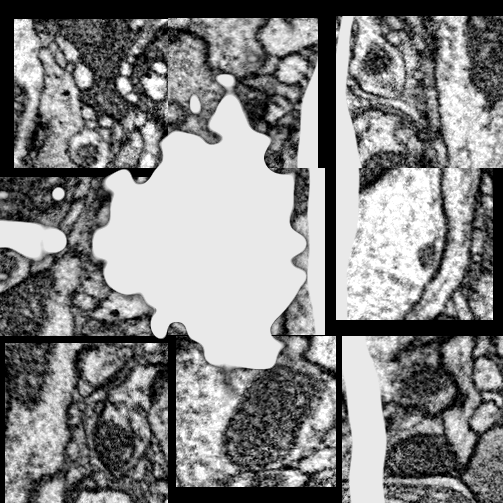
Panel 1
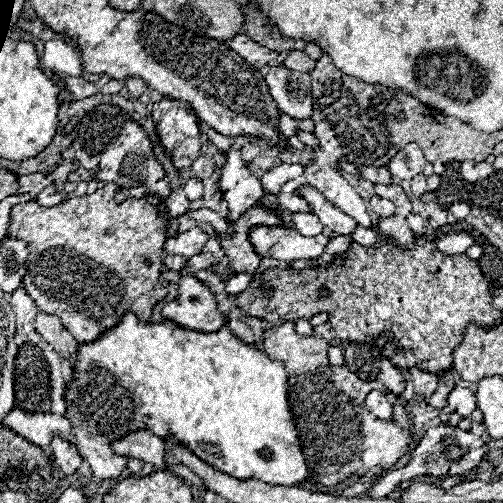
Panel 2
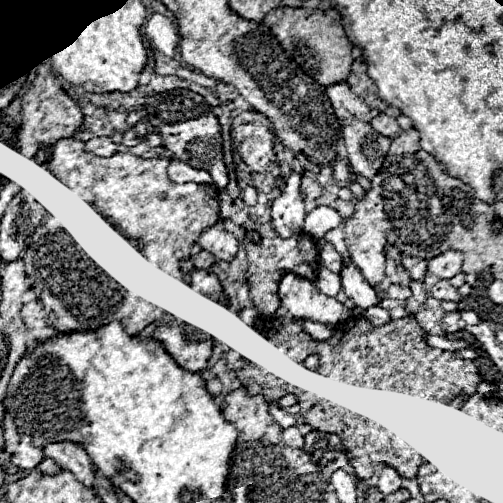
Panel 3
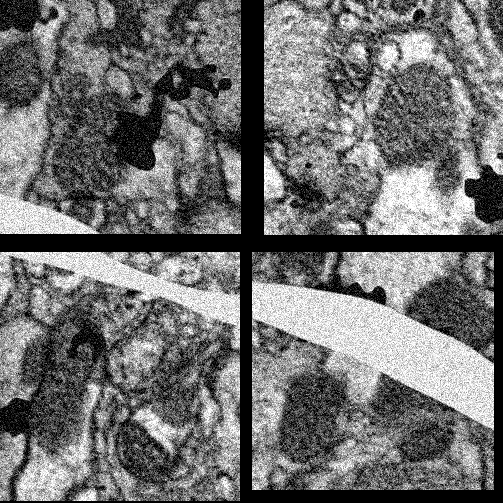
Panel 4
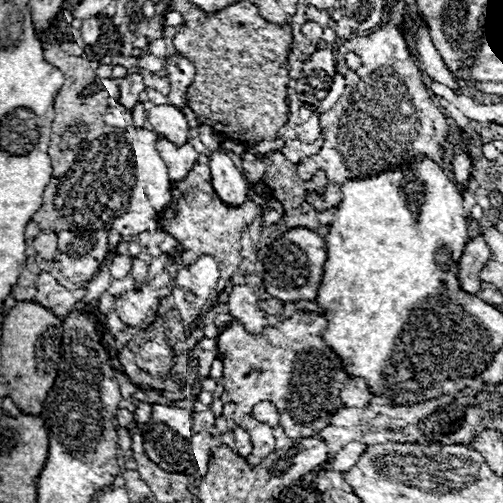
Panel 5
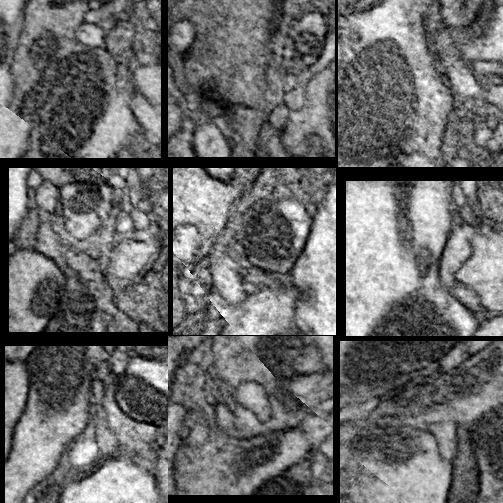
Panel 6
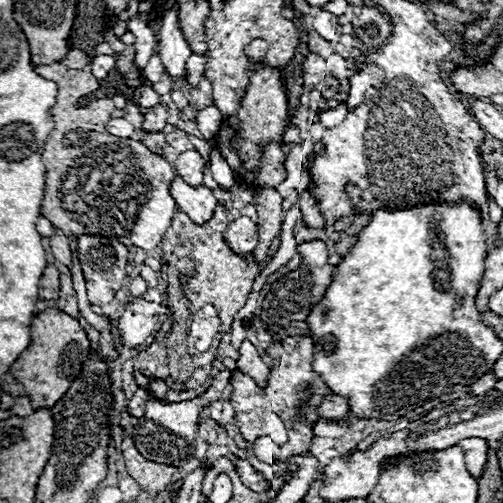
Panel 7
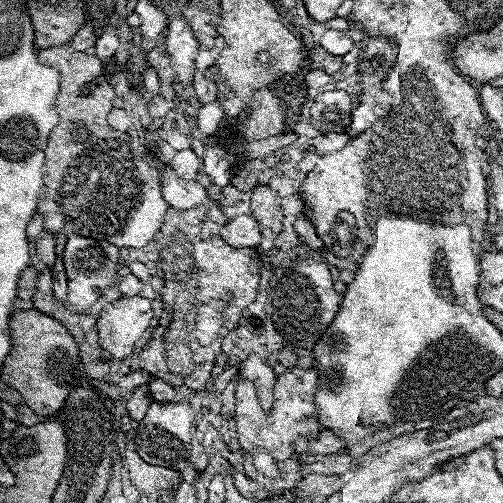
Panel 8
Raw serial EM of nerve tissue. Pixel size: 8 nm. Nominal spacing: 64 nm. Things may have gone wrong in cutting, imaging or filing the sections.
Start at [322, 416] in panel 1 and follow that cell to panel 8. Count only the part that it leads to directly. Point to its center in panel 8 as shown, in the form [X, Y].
[285, 433]

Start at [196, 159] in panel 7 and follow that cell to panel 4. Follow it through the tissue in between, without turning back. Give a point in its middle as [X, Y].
[194, 137]

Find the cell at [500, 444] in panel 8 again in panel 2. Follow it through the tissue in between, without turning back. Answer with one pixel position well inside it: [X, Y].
[39, 430]

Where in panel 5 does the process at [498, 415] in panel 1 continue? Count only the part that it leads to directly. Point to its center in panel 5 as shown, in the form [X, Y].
[502, 363]

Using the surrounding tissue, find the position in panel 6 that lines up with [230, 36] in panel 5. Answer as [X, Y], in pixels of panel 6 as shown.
[229, 3]

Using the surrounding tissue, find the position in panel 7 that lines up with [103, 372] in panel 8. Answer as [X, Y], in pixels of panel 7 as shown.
[109, 370]

